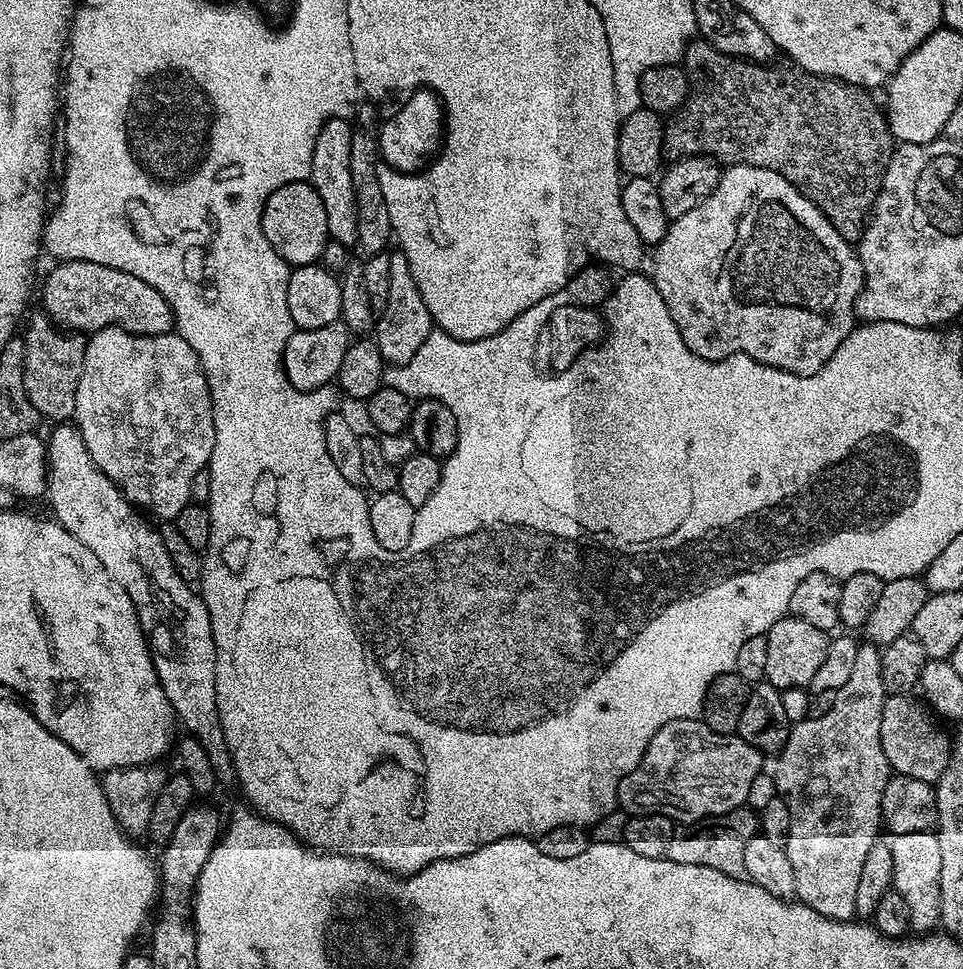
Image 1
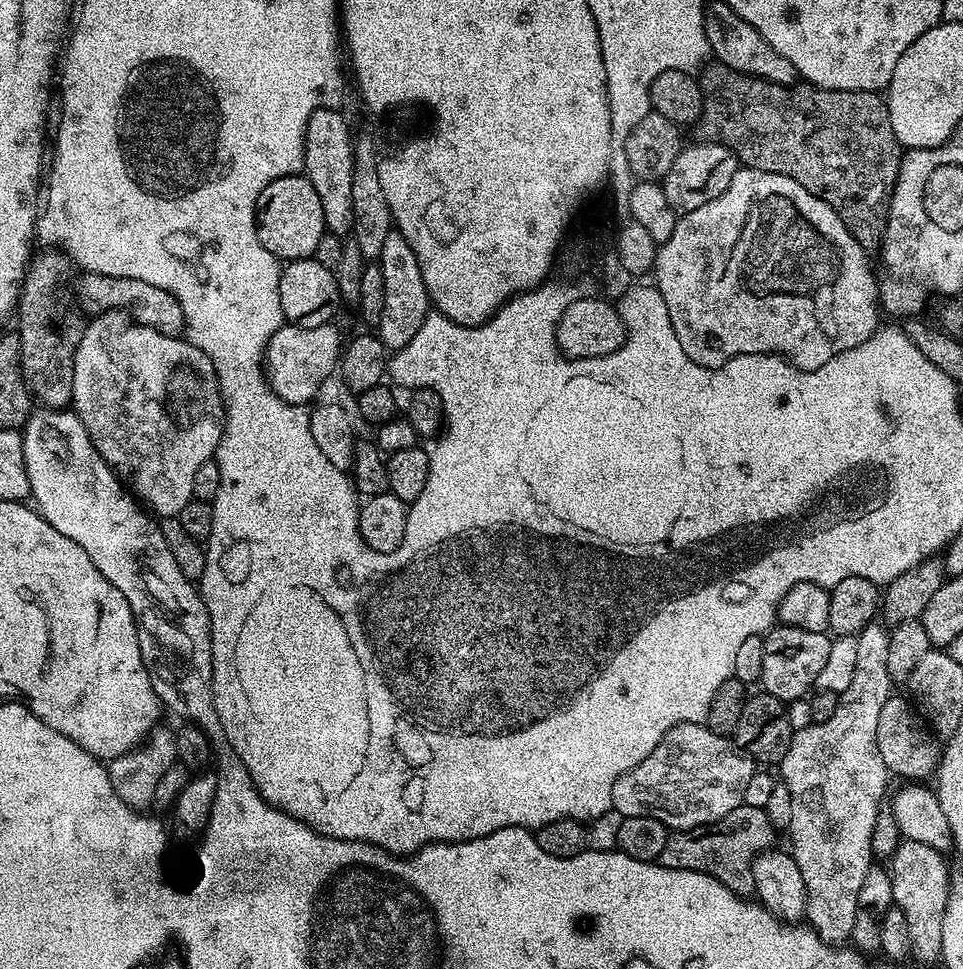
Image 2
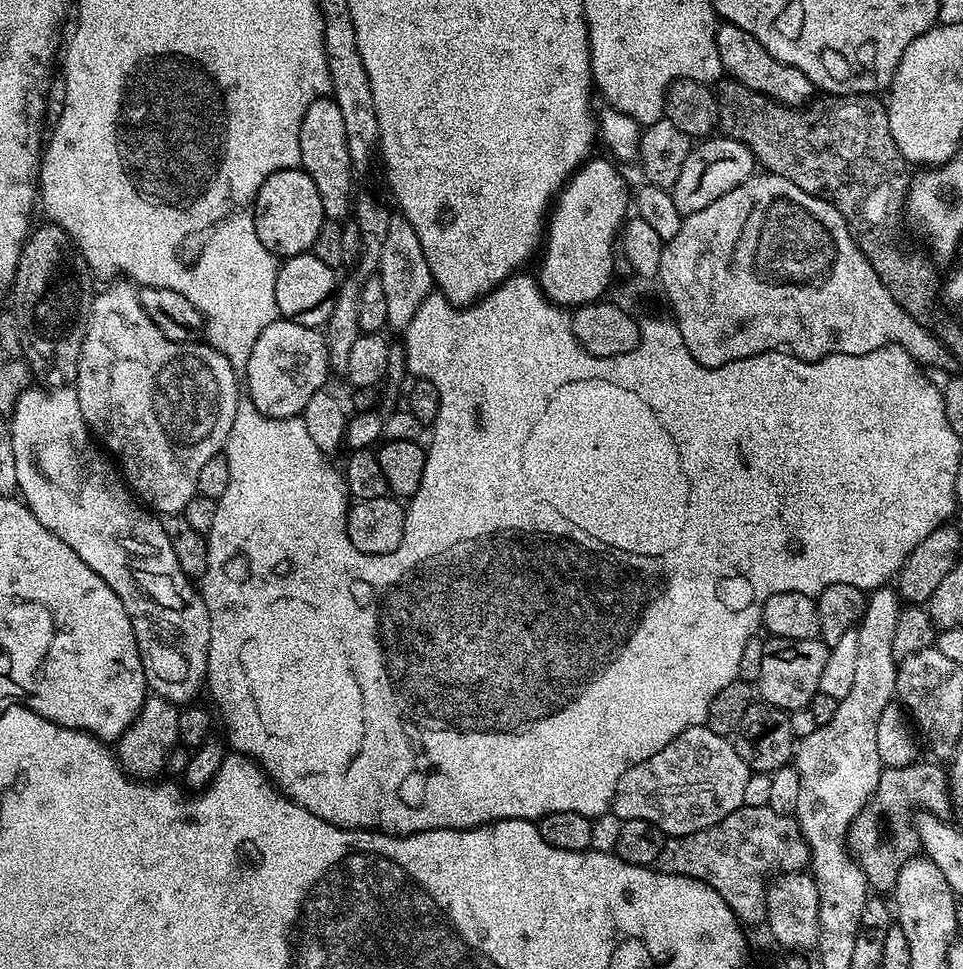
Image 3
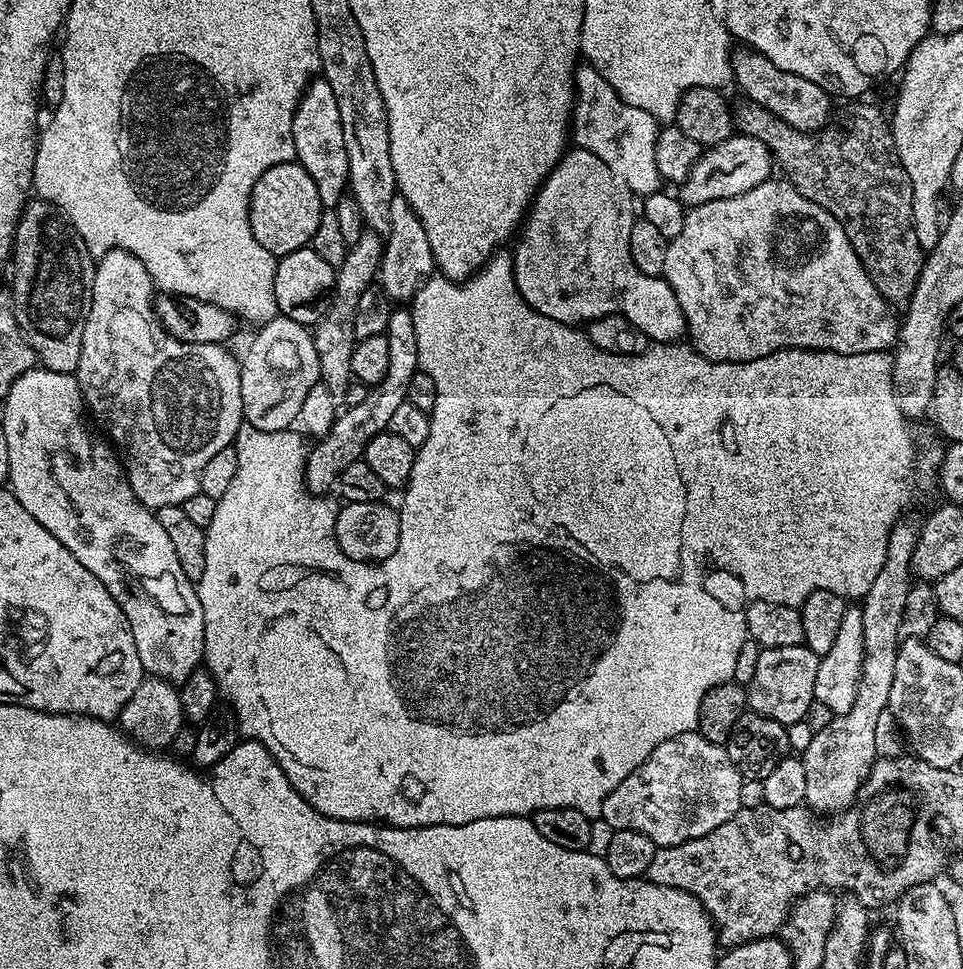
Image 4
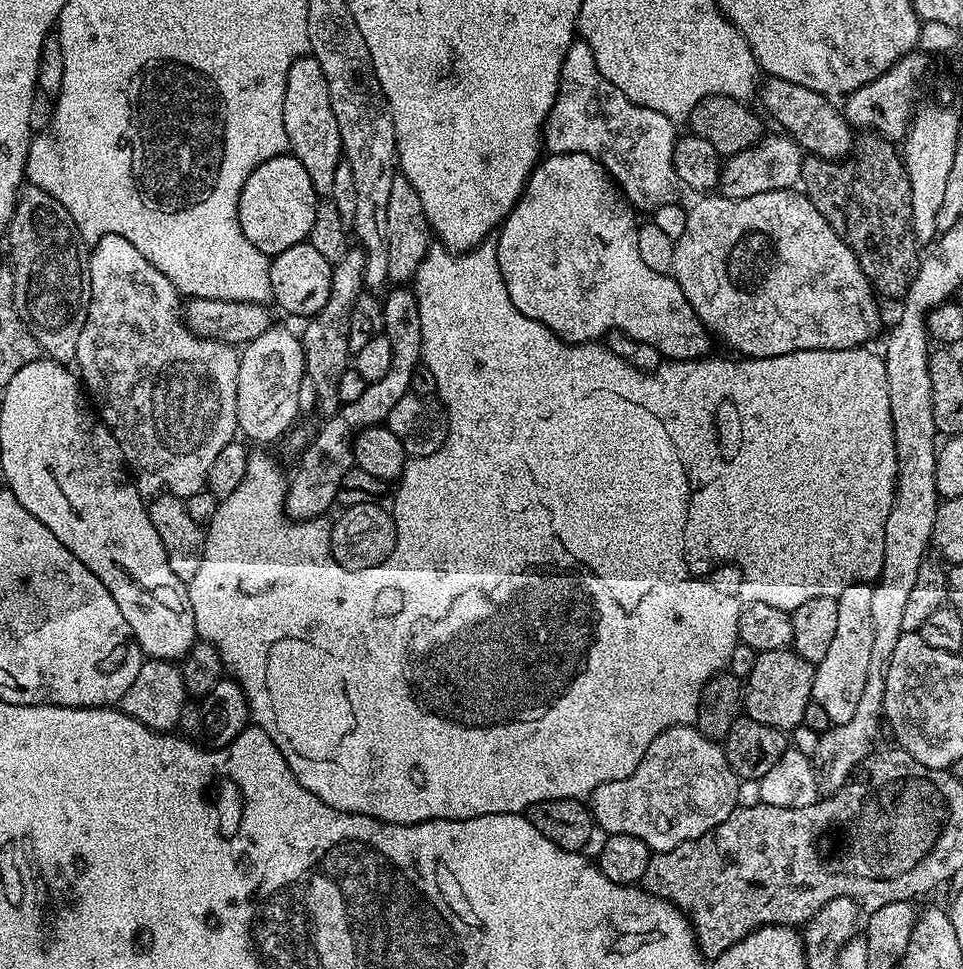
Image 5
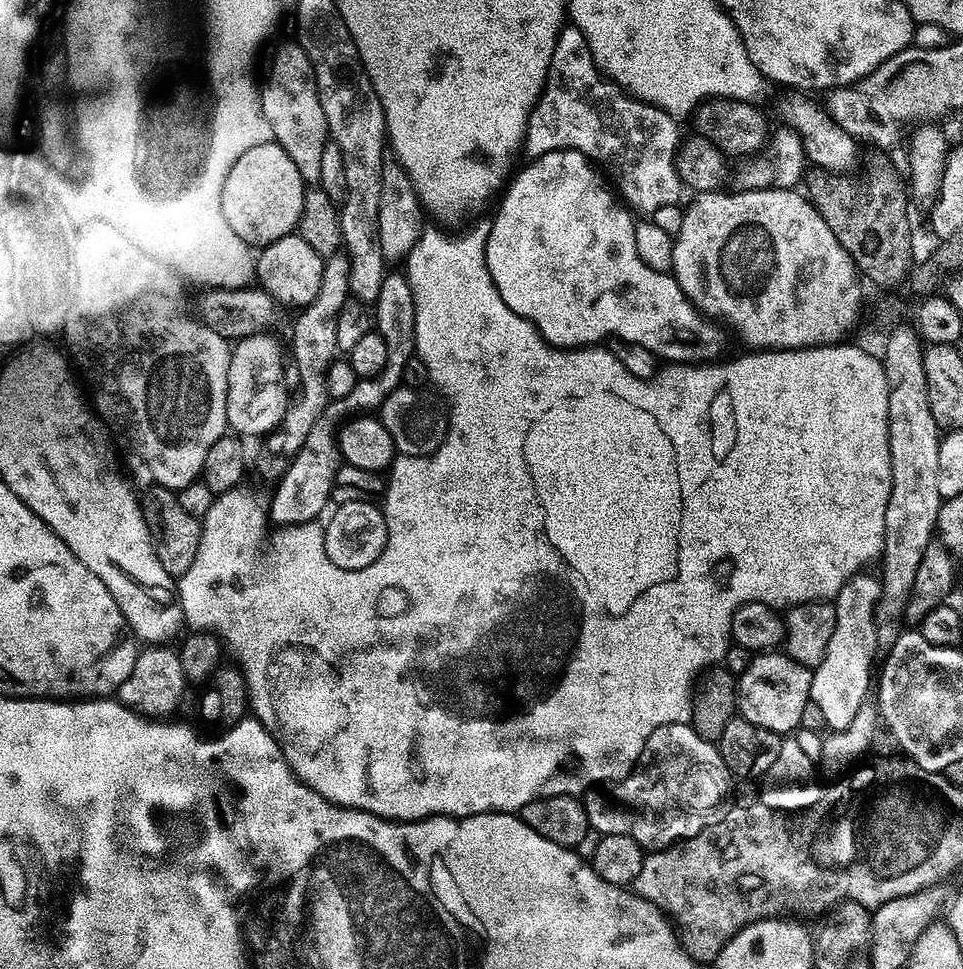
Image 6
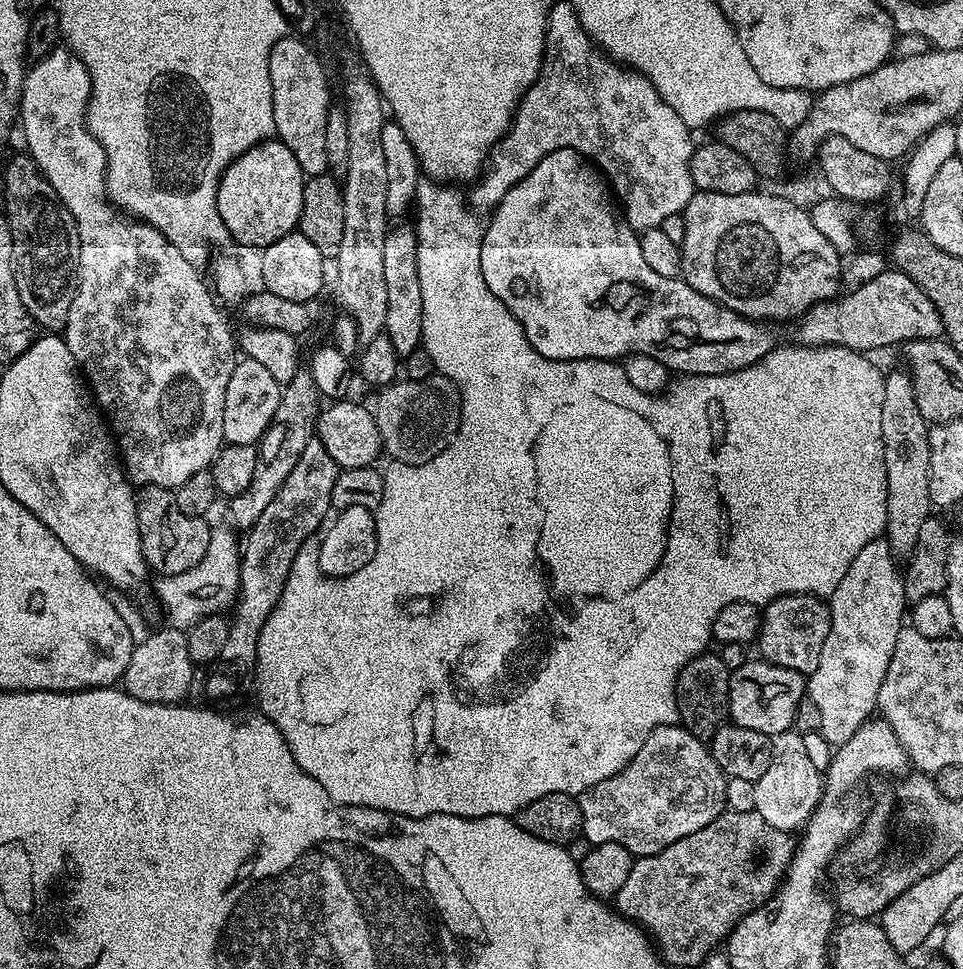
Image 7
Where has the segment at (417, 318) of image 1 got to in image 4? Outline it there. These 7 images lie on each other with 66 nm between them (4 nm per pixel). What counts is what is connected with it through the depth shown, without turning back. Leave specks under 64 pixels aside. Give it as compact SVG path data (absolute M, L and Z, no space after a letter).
M402 195L390 202L388 215L388 231L384 240L384 253L378 273L378 287L387 294L393 302L408 302L422 287L425 280L433 275L432 251L430 241L426 239L424 224L418 222L418 214L406 202Z

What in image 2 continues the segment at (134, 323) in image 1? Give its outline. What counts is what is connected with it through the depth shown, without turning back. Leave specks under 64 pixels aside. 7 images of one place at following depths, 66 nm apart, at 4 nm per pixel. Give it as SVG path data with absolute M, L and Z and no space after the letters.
M84 272L76 280L76 296L80 299L79 307L88 314L99 314L116 309L123 310L142 326L158 330L159 334L183 337L186 329L182 305L170 290L162 290L162 286L150 286L150 282L142 282L134 278L118 278L97 272Z

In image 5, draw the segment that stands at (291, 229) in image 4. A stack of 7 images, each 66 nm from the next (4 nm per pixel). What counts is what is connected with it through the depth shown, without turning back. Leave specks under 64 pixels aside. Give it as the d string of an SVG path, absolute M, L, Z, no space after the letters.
M281 154L257 164L244 179L236 202L236 221L244 237L271 258L294 244L307 241L317 203L317 190L302 162L294 155Z

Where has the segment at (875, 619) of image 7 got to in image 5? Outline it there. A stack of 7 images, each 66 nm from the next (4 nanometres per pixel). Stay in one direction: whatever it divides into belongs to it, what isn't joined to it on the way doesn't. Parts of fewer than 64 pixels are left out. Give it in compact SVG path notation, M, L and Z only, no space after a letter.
M868 582L846 586L836 597L838 602L838 627L830 647L822 657L822 662L815 665L812 698L823 706L833 725L845 724L854 718L854 710L858 710L858 698L862 698L862 688L866 686L866 674L870 670L870 650L874 650L874 621L870 619L870 598L873 585Z

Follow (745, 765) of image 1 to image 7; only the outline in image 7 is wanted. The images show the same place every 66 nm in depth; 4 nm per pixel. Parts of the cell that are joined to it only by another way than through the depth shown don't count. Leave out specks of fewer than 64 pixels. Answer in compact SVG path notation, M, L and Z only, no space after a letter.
M679 723L658 726L642 742L642 750L634 754L634 758L621 772L590 786L579 797L582 810L582 835L591 845L602 842L618 842L618 846L626 846L633 857L658 854L670 842L678 842L678 838L686 838L686 834L694 834L694 830L702 830L714 818L718 818L726 810L726 777L714 762L709 745L703 740L694 738Z

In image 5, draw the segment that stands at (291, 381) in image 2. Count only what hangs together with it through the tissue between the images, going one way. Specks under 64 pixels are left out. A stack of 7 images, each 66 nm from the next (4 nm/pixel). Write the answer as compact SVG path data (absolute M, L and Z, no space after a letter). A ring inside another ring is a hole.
M279 326L270 327L261 336L243 345L238 359L236 419L239 431L245 432L252 440L276 440L295 422L297 409L272 408L272 383L276 376L280 380L294 379L296 382L305 379L306 373L300 367L304 363L304 347L300 344L299 335ZM287 363L296 363L296 369L288 368Z

